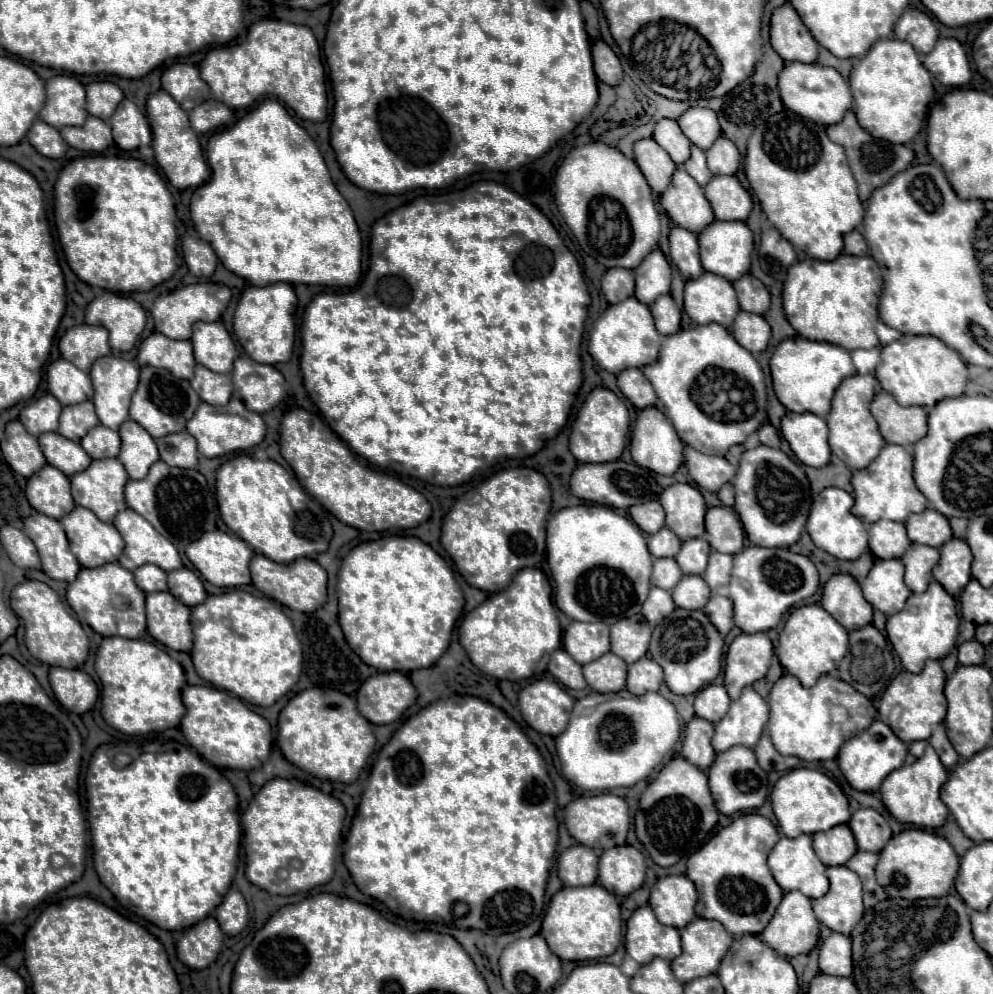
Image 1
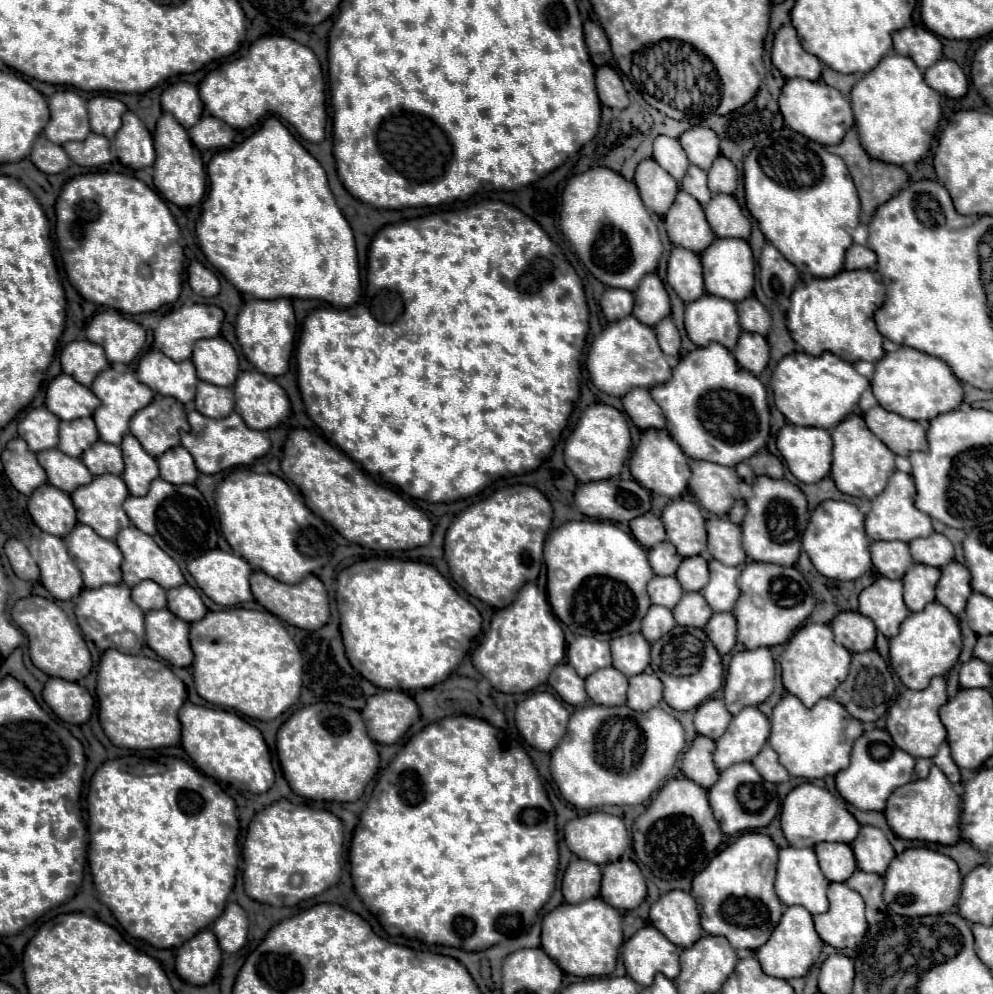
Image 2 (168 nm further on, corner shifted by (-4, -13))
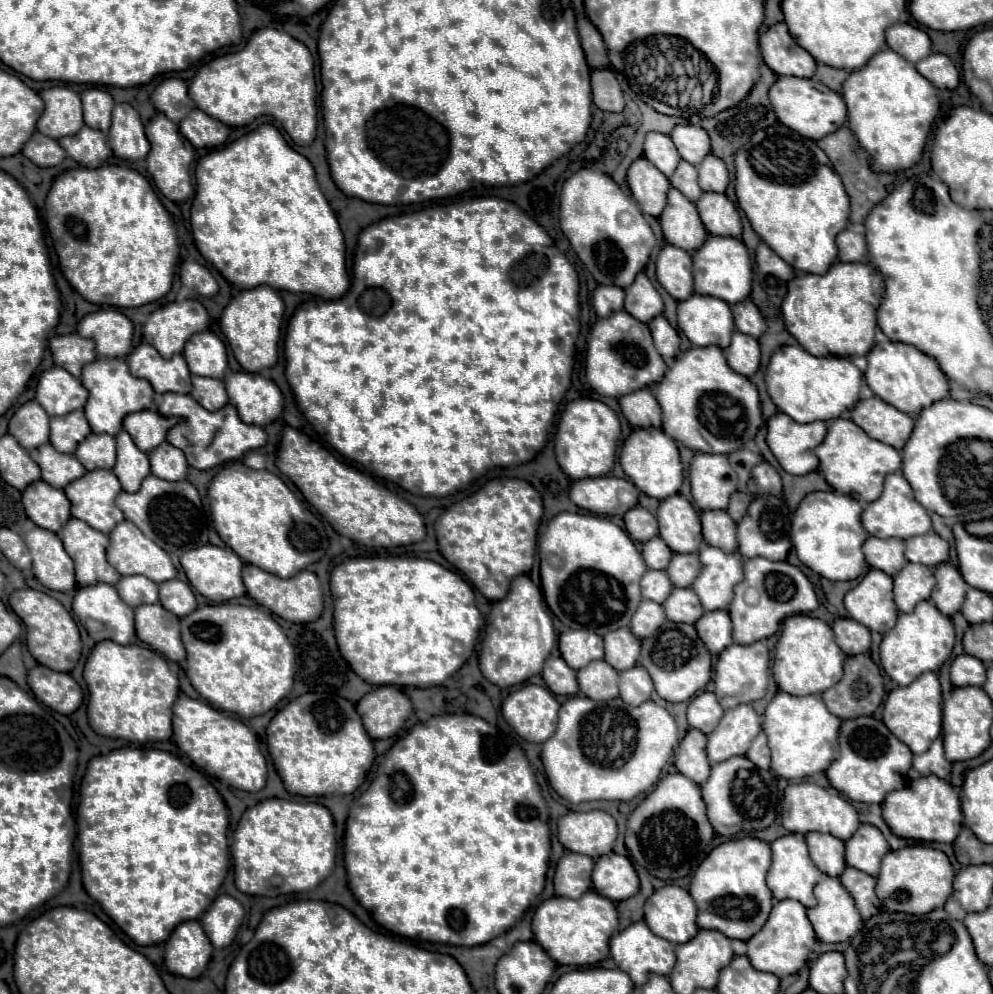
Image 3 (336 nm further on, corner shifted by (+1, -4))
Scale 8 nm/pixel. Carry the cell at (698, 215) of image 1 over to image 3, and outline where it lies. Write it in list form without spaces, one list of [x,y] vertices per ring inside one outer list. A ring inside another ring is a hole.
[[[670,188],[668,204],[658,220],[664,230],[666,242],[690,254],[698,250],[698,246],[702,246],[702,242],[708,236],[706,228],[702,226],[696,206],[676,188]]]

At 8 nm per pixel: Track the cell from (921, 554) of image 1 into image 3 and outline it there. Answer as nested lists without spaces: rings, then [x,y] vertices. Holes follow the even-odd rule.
[[[908,562],[896,576],[894,576],[894,602],[898,606],[900,612],[910,612],[914,610],[914,606],[922,600],[930,598],[930,590],[934,588],[934,570],[922,564],[914,564]]]

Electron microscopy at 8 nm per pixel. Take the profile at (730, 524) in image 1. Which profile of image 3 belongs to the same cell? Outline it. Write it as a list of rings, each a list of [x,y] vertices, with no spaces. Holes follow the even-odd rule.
[[[704,510],[700,514],[702,536],[710,546],[736,552],[736,522],[724,510]]]

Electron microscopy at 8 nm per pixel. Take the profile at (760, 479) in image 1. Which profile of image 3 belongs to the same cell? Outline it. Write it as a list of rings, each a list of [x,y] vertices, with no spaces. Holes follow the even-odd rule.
[[[764,496],[754,498],[748,506],[746,516],[738,522],[738,544],[742,558],[770,558],[770,560],[786,560],[790,544],[790,524],[792,524],[792,512],[786,506],[786,502],[780,496]]]

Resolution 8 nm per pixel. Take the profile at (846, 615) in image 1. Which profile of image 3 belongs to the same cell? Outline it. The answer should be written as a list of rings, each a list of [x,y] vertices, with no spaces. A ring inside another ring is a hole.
[[[838,618],[832,624],[834,640],[844,654],[864,654],[870,648],[870,630],[852,618]]]

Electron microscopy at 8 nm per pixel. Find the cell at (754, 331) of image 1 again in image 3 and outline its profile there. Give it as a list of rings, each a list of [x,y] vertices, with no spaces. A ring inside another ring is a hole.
[[[734,332],[732,344],[724,350],[728,366],[744,376],[752,376],[760,366],[760,344],[756,338]]]

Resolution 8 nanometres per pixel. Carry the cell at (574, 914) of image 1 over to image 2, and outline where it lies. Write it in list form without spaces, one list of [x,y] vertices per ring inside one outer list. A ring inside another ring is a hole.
[[[599,897],[581,901],[577,905],[563,903],[543,917],[541,949],[547,951],[547,955],[551,955],[551,959],[569,975],[601,977],[613,973],[621,943],[621,913],[615,911],[615,907],[603,903]]]

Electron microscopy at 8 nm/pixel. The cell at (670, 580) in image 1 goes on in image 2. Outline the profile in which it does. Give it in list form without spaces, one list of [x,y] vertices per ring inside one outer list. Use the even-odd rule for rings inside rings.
[[[653,577],[647,591],[653,605],[663,605],[667,609],[673,609],[683,595],[683,589],[675,577]]]

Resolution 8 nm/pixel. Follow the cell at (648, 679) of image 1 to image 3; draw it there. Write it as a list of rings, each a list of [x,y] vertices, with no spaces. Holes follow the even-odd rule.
[[[634,666],[620,672],[620,698],[630,706],[640,706],[650,700],[654,692],[654,682],[644,666]]]

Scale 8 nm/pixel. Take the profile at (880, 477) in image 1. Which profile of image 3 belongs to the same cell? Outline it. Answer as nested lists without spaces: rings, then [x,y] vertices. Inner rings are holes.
[[[894,472],[886,476],[884,482],[884,492],[880,494],[880,498],[876,498],[874,502],[870,502],[866,506],[866,510],[862,512],[862,526],[868,530],[868,534],[878,536],[878,538],[912,538],[918,534],[926,534],[932,530],[932,522],[930,516],[926,514],[926,510],[914,500],[914,494],[910,490],[910,484],[906,482],[902,472]]]

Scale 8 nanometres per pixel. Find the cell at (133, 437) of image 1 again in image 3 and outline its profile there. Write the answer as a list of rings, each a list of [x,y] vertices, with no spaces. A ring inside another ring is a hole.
[[[122,430],[116,436],[116,450],[118,450],[118,460],[114,466],[114,474],[118,476],[126,492],[136,492],[142,480],[150,474],[148,456],[142,450],[138,450],[138,446],[134,444],[134,440],[126,430]]]

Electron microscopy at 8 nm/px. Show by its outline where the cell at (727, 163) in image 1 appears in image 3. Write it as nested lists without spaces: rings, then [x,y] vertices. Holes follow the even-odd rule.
[[[708,154],[698,166],[698,182],[704,192],[708,190],[724,192],[728,186],[728,180],[730,180],[730,174],[728,174],[726,164],[714,154]]]

